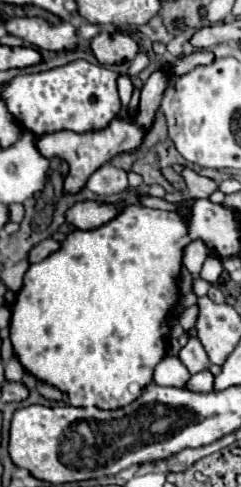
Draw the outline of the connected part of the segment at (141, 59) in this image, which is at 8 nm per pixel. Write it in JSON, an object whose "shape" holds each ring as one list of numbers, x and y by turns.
{"shape":[[139,52,134,60,132,66,126,72,130,76,137,76,142,70,144,70,149,64,149,58,146,54]]}

